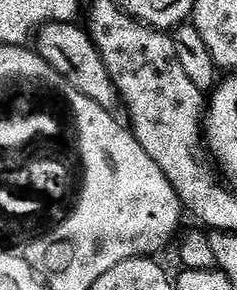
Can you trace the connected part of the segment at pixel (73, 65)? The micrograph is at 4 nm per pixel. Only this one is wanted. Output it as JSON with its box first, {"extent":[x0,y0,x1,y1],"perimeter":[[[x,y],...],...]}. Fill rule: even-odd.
{"extent":[36,22,120,111],"perimeter":[[[77,22],[73,23],[46,23],[45,26],[39,27],[36,32],[36,43],[38,39],[37,54],[42,56],[44,61],[48,61],[48,65],[54,70],[55,76],[66,78],[66,83],[71,88],[73,94],[83,95],[92,101],[96,101],[96,105],[100,105],[104,111],[114,111],[119,106],[120,100],[118,90],[112,81],[112,77],[108,73],[108,69],[104,65],[104,61],[100,57],[100,53],[96,49],[96,45],[90,40],[89,30],[85,26],[78,27]]]}

